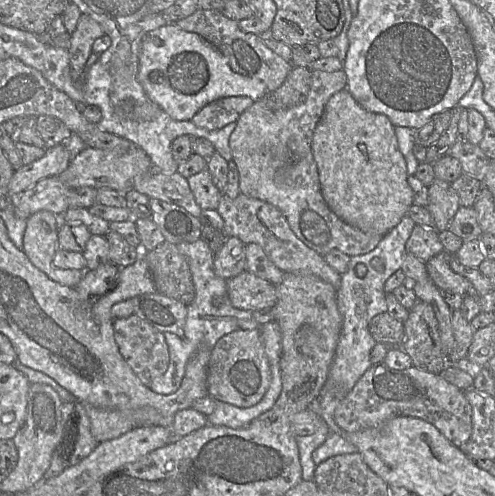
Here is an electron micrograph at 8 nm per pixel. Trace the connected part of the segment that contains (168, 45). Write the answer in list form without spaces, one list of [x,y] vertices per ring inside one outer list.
[[[175,23],[150,31],[143,38],[137,80],[152,101],[179,121],[191,120],[201,108],[222,98],[246,96],[257,101],[267,94],[262,81],[234,72],[225,56],[212,44]]]

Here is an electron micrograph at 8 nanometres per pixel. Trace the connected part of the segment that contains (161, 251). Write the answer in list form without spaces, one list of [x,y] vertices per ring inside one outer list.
[[[167,241],[143,253],[157,292],[186,306],[195,298],[195,287],[187,258]]]

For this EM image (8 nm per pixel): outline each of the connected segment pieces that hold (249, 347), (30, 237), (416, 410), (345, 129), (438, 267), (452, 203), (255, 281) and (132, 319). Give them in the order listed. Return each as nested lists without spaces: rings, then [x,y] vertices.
[[[260,329],[235,330],[217,341],[211,352],[207,371],[207,389],[212,398],[239,408],[249,408],[261,401],[270,382],[270,365]]]
[[[40,210],[27,218],[25,233],[23,237],[23,251],[31,263],[44,272],[51,280],[65,286],[75,287],[81,280],[84,271],[74,269],[58,269],[53,266],[53,258],[58,250],[57,233],[60,218],[47,210]]]
[[[382,364],[372,365],[337,406],[334,419],[344,431],[353,433],[376,428],[396,416],[422,419],[432,424],[454,446],[460,448],[472,434],[472,408],[464,392],[439,374],[412,366],[395,370]]]
[[[345,89],[327,102],[312,141],[312,153],[319,174],[322,197],[331,211],[345,223],[363,232],[385,236],[407,215],[414,193],[408,183],[406,160],[401,153],[395,126],[390,119],[364,109]]]
[[[445,250],[433,256],[426,263],[428,275],[443,293],[454,293],[466,297],[479,297],[474,285],[450,266],[451,254]]]
[[[435,179],[428,187],[427,208],[435,222],[435,230],[438,232],[449,229],[456,212],[461,206],[459,197],[451,184]]]
[[[248,271],[226,280],[226,286],[230,303],[240,310],[271,309],[277,302],[276,285]]]
[[[136,314],[113,320],[113,333],[119,352],[134,373],[149,387],[151,382],[161,376],[169,365],[169,352],[164,334],[142,320]]]

